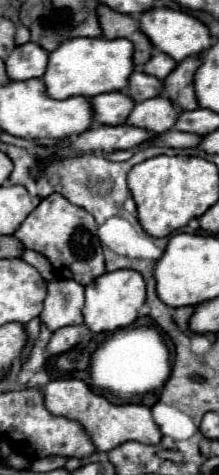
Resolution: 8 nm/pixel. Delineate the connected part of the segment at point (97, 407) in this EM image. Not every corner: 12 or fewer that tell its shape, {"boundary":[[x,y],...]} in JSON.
{"boundary":[[82,380],[44,388],[50,414],[78,422],[98,452],[158,444],[148,406],[110,404]]}

